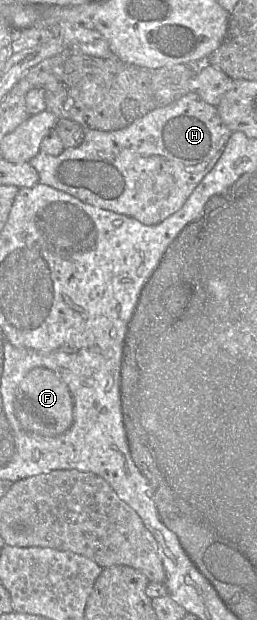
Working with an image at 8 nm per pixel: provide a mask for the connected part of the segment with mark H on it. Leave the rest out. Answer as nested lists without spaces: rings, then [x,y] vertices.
[[[190,92],[167,106],[158,107],[146,113],[122,129],[114,131],[92,129],[85,130],[84,139],[77,147],[65,148],[58,156],[52,156],[43,152],[39,152],[29,161],[29,163],[37,170],[39,175],[39,183],[68,193],[83,203],[118,214],[130,216],[145,225],[155,225],[162,222],[183,205],[183,203],[200,183],[203,177],[213,168],[221,153],[223,152],[223,149],[231,133],[232,132],[229,130],[229,128],[227,128],[226,125],[222,122],[217,108],[204,102],[196,92]]]

